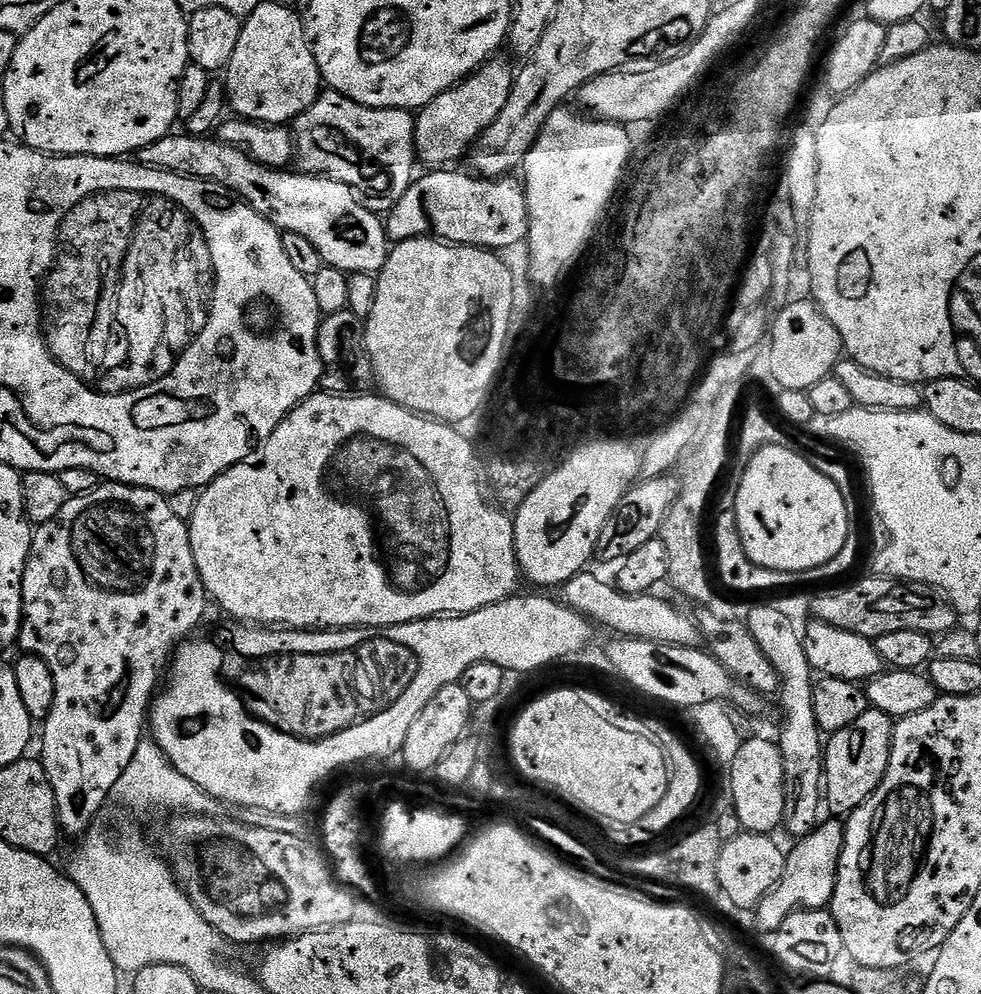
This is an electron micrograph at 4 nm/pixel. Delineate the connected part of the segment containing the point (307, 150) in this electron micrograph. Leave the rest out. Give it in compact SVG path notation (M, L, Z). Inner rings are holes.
M331 90L321 91L320 97L308 107L306 111L296 121L294 121L294 135L296 138L296 154L294 164L297 169L305 176L325 176L331 180L342 182L346 186L350 186L357 193L365 194L369 192L372 197L366 200L370 211L377 214L387 214L392 211L392 207L402 198L402 194L406 194L406 190L412 184L414 173L412 167L417 167L418 157L416 154L416 121L411 111L402 108L367 108L358 102L354 102L350 98L346 98L340 92Z

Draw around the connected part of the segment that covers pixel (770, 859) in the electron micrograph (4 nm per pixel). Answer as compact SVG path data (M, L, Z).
M741 831L738 838L723 841L718 854L718 882L720 883L723 899L728 904L755 909L762 902L762 898L769 895L772 889L779 884L784 873L784 857L786 852L783 847L780 849L772 839L771 835L762 832Z

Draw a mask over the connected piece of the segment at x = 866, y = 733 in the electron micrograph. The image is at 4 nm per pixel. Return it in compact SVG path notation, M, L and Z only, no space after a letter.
M869 707L868 712L866 714L862 714L862 718L858 718L858 722L854 722L854 726L850 726L849 728L847 728L846 730L842 730L841 732L831 733L830 739L827 741L826 747L824 749L824 787L826 789L826 808L827 811L828 808L830 811L832 811L829 813L831 813L833 817L847 818L851 816L853 810L855 810L858 806L862 806L878 790L878 786L882 782L882 778L886 774L886 770L888 769L888 763L890 762L893 727L893 717L887 716L886 714L882 714L877 708Z

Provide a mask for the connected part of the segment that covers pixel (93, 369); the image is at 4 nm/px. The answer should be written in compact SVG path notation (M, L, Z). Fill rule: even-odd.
M96 188L60 216L56 236L52 236L52 260L36 276L40 344L44 344L48 360L56 368L63 366L84 392L104 396L104 400L124 400L124 396L164 384L184 364L184 356L200 344L200 336L212 324L216 292L220 292L220 268L212 256L212 240L206 240L196 225L188 204L180 204L172 196Z

